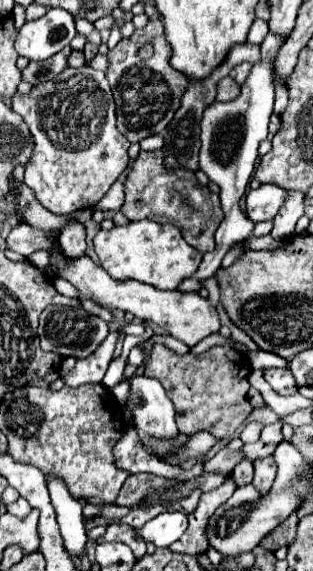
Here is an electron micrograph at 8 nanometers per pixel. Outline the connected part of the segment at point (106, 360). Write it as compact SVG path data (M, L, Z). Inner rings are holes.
M111 331L107 335L107 339L103 341L103 345L99 345L99 349L91 357L77 361L75 367L63 377L65 385L79 387L79 385L87 385L87 383L101 383L107 373L107 367L113 359L117 339L119 339L119 331Z

